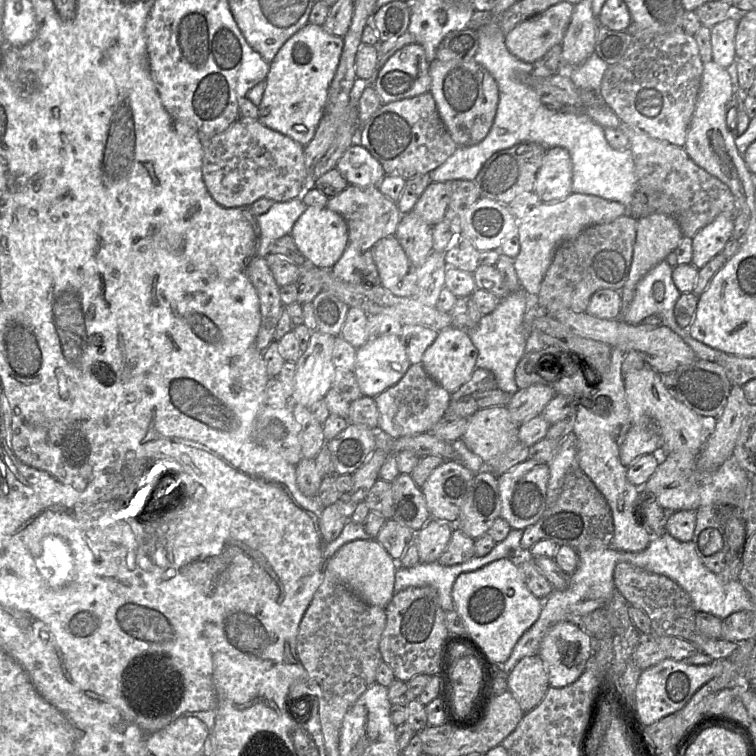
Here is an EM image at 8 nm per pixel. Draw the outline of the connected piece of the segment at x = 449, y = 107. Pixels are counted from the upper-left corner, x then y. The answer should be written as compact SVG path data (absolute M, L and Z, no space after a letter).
M435 58L429 66L430 92L439 115L458 147L473 146L488 135L499 104L499 89L494 77L474 60L440 61Z

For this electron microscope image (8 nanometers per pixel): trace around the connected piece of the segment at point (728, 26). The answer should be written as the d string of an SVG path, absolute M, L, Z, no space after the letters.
M733 12L711 28L712 60L723 68L736 60L735 37L739 19L740 15Z

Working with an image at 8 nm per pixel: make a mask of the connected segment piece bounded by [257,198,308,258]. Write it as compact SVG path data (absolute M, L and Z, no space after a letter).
M295 198L286 202L276 202L266 213L257 216L260 229L259 257L266 258L275 240L291 235L295 223L307 207L301 198Z

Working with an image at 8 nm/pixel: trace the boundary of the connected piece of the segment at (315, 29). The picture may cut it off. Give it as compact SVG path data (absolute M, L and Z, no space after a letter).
M310 22L289 38L270 63L266 88L258 106L258 120L266 127L307 146L326 112L329 87L336 74L343 47L342 37Z

